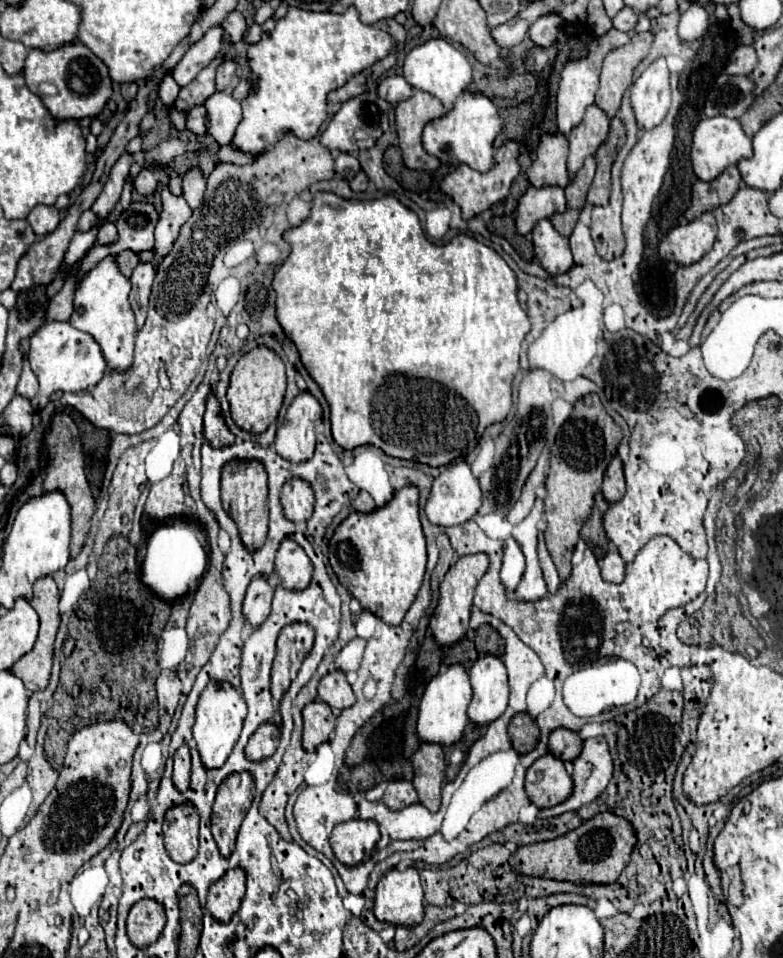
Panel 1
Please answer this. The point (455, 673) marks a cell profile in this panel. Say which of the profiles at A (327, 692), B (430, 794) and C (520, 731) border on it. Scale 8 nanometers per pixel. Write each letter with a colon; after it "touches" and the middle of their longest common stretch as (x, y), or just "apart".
A: apart
B: touches (434, 743)
C: apart

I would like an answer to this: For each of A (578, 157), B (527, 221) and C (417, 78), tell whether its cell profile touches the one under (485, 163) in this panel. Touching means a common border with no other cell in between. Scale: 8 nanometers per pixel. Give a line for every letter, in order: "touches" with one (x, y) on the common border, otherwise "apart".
A: apart
B: apart
C: touches (455, 99)

